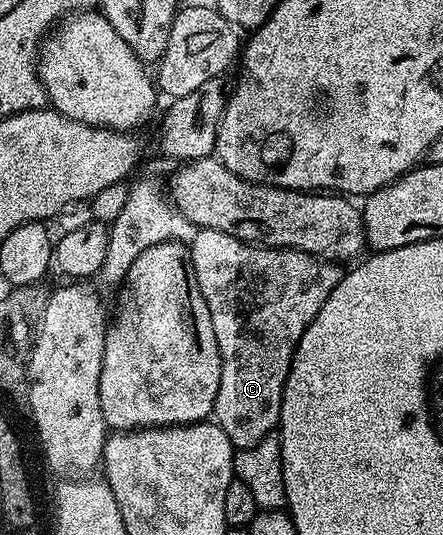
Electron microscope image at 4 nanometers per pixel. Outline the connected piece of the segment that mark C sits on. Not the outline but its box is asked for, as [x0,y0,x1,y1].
[190,228,342,449]

